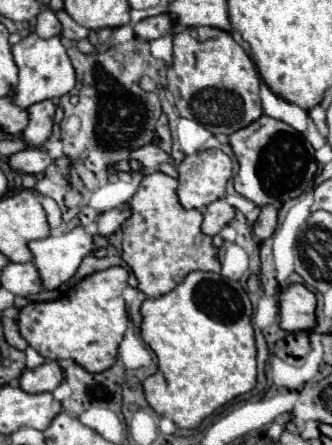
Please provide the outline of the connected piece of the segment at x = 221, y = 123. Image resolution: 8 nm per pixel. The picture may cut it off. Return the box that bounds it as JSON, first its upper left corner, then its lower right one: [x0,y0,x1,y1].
[168,28,262,136]

